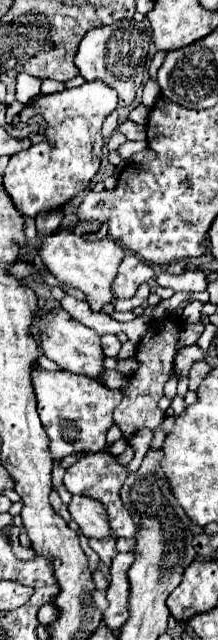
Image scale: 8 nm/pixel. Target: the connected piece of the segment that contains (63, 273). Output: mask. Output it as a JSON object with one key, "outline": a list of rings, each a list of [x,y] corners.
{"outline":[[[66,226],[52,236],[44,236],[38,254],[46,270],[52,272],[52,276],[56,276],[66,286],[82,290],[88,296],[92,312],[100,312],[104,304],[112,302],[114,296],[110,292],[110,284],[116,278],[118,264],[126,256],[126,250],[120,244],[116,244],[110,236],[100,240],[84,240],[82,236],[76,236],[70,226]]]}

